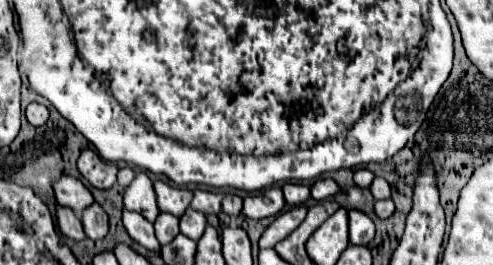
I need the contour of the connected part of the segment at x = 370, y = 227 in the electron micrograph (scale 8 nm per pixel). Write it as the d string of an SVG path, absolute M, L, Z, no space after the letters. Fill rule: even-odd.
M349 210L349 242L359 246L369 246L375 236L373 220L361 210Z

